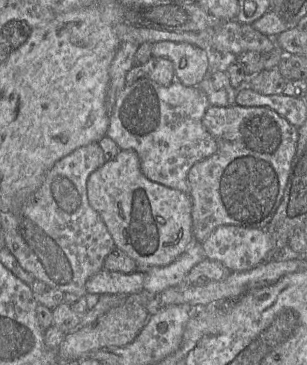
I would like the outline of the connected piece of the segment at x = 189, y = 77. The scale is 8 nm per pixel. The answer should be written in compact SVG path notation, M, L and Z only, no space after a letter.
M156 42L152 44L152 56L171 60L175 80L184 86L198 86L209 67L209 52L185 42Z

